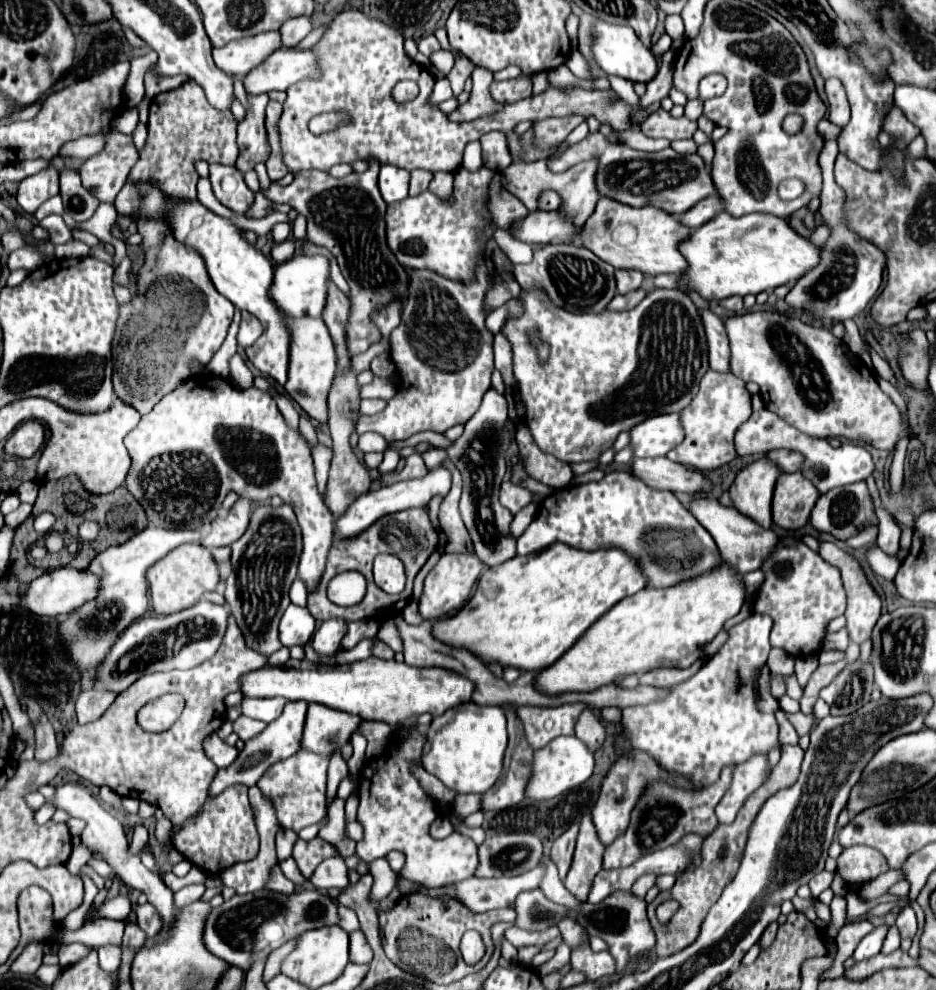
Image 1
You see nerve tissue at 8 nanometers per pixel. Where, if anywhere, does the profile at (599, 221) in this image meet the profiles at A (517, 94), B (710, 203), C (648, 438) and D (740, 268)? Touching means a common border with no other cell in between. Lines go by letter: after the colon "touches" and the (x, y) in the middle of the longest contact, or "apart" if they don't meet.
A: apart
B: touches (683, 224)
C: apart
D: touches (681, 253)

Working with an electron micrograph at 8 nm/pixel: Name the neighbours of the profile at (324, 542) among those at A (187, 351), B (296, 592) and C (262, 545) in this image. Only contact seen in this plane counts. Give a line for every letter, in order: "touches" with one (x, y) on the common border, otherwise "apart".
A: touches (168, 393)
B: touches (303, 583)
C: touches (300, 532)

